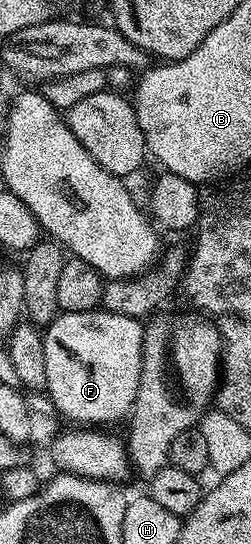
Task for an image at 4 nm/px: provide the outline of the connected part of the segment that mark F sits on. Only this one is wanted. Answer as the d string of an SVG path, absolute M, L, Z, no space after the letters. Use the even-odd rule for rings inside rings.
M96 309L73 313L64 311L55 316L54 321L43 331L43 344L45 345L45 377L47 378L46 394L55 406L56 412L67 419L72 419L75 425L101 425L97 423L111 423L128 414L137 397L137 385L141 381L141 357L143 356L143 328L144 324L133 316L119 316L117 313Z

